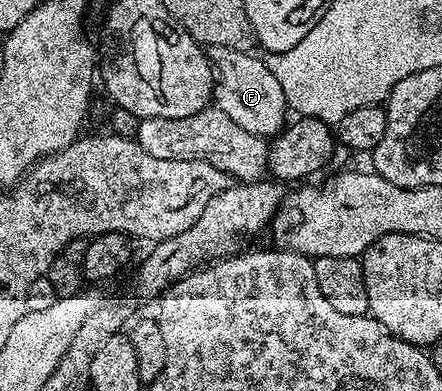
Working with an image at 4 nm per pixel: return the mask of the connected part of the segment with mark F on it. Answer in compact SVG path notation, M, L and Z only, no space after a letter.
M208 47L209 62L213 66L212 101L216 109L227 112L239 128L251 132L257 138L272 139L274 134L281 133L287 125L287 107L283 88L279 88L279 80L267 68L264 57L248 50L236 50L235 48Z

